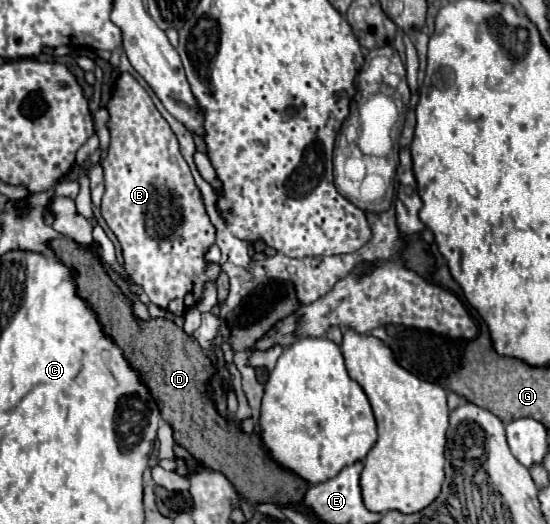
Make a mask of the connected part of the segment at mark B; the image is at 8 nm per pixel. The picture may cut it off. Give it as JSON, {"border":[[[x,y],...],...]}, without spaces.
{"border":[[[130,73],[120,75],[120,79],[116,83],[116,91],[108,103],[108,111],[110,111],[110,121],[108,121],[110,147],[108,147],[106,159],[102,161],[104,185],[106,185],[106,193],[102,197],[102,217],[108,223],[108,227],[116,233],[116,237],[122,245],[122,255],[124,255],[122,267],[124,267],[128,279],[124,279],[122,273],[116,273],[100,257],[98,245],[96,245],[96,249],[92,247],[92,251],[96,251],[100,263],[104,265],[104,269],[108,269],[108,275],[112,277],[112,281],[118,285],[118,289],[130,301],[130,309],[140,311],[140,317],[146,317],[140,321],[148,320],[150,314],[148,307],[140,301],[140,297],[130,291],[130,285],[142,287],[142,291],[150,297],[150,301],[154,305],[160,305],[160,309],[170,311],[174,315],[182,315],[198,303],[204,283],[214,281],[220,273],[218,265],[206,265],[206,261],[204,261],[206,249],[214,243],[214,227],[204,211],[200,191],[194,185],[190,169],[180,155],[178,141],[176,141],[174,133],[170,131],[164,117],[158,113],[150,95],[138,85],[138,81]]]}

